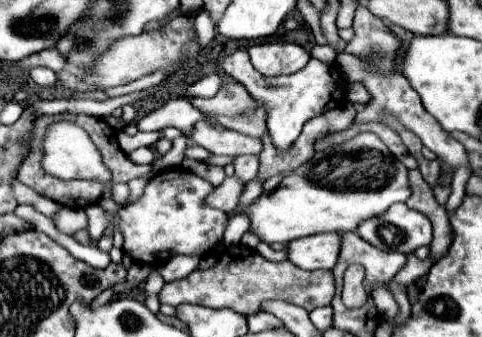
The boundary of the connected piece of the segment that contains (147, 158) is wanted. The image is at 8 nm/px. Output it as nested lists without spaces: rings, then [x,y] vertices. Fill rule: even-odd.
[[[139,148],[135,152],[129,154],[129,158],[135,162],[135,164],[151,164],[155,160],[155,154],[151,148]]]

